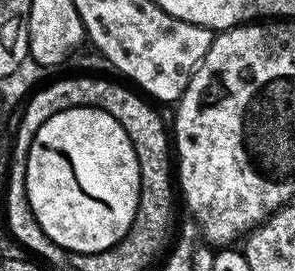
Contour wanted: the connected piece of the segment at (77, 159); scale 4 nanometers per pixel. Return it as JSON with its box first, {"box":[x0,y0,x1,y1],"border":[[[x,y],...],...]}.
{"box":[26,107,142,255],"border":[[[72,107],[62,112],[56,112],[40,129],[30,145],[28,160],[26,161],[26,197],[28,207],[36,224],[54,241],[56,246],[64,253],[89,255],[98,253],[102,249],[110,249],[130,229],[134,221],[134,213],[138,209],[138,197],[142,190],[142,172],[138,169],[138,157],[134,157],[134,145],[130,145],[130,137],[126,137],[126,129],[110,113],[97,107]]]}

